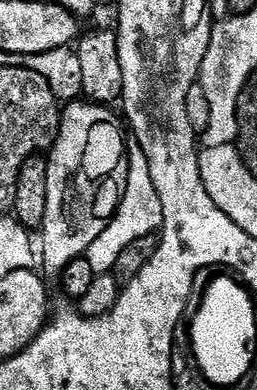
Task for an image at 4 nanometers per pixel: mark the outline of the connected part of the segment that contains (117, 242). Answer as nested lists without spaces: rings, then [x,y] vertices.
[[[139,143],[128,144],[129,173],[126,191],[116,215],[110,220],[108,227],[91,243],[85,257],[96,274],[110,274],[126,246],[131,245],[140,237],[156,234],[163,226],[164,210],[157,189],[153,186],[153,179],[149,172],[144,150]]]

